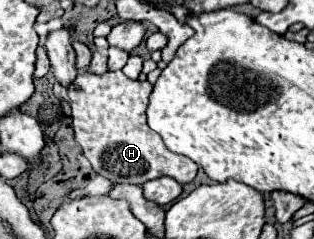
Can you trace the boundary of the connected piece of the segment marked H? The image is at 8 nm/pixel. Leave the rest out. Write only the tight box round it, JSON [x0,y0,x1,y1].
[69,69,197,185]

